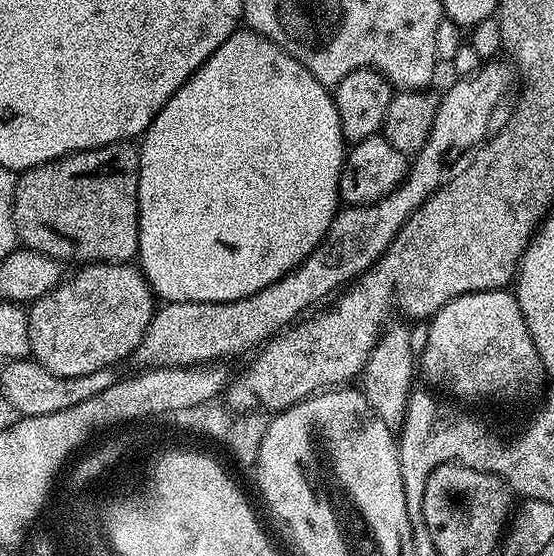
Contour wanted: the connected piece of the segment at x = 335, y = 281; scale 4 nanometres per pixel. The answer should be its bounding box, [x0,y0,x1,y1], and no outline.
[135,61,514,367]

